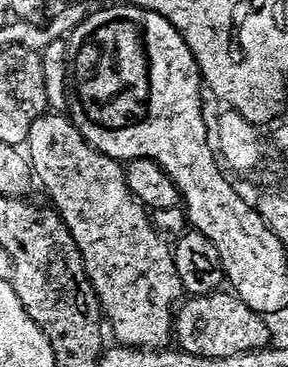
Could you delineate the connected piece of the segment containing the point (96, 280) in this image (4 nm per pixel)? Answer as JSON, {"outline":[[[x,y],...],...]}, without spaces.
{"outline":[[[47,113],[32,123],[29,147],[28,158],[37,182],[50,194],[49,202],[80,249],[86,275],[98,295],[109,330],[111,327],[118,338],[115,340],[124,347],[165,348],[172,339],[176,304],[184,295],[180,273],[176,273],[171,244],[159,234],[147,208],[128,189],[123,164],[96,150],[62,113]]]}

